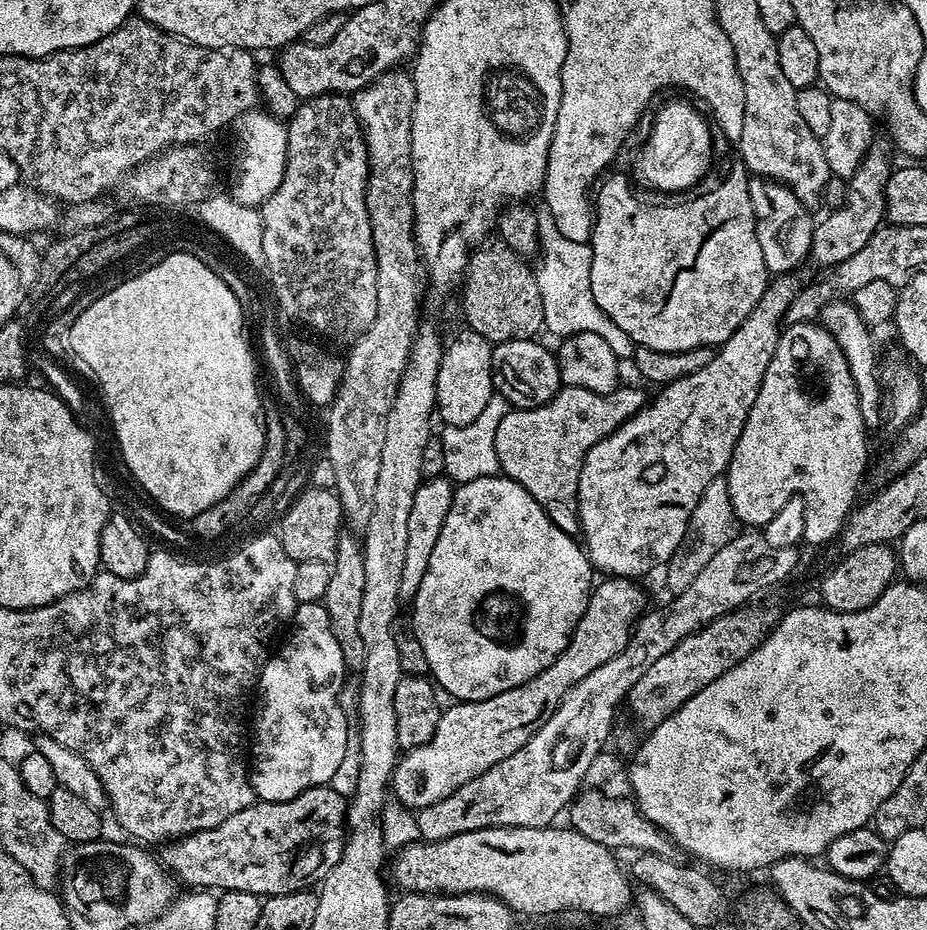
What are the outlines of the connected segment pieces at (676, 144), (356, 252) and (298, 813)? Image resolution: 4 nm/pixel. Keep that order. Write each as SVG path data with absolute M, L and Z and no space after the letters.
M672 102L666 105L657 114L646 147L640 154L637 178L666 192L684 190L702 179L712 162L712 134L709 121L705 120L690 104Z
M329 94L326 96L307 97L297 108L292 119L286 124L288 131L288 153L285 158L285 172L282 174L281 184L259 206L262 220L262 239L265 251L266 271L272 275L272 288L284 307L284 312L292 320L305 324L312 332L325 336L327 343L355 344L364 331L374 322L374 313L378 310L378 268L376 255L374 254L372 231L370 230L370 218L366 210L366 182L368 181L368 151L364 145L364 134L360 131L360 121L356 119L356 111L352 109L351 99L344 94Z
M325 786L323 788L311 788L302 794L298 794L298 798L280 802L274 800L271 802L254 802L246 810L242 810L238 814L234 814L230 818L226 818L226 822L222 822L217 828L210 830L202 830L196 832L192 836L185 836L179 840L173 840L165 843L164 856L162 855L162 863L181 885L192 884L196 890L223 890L225 892L233 892L234 890L246 890L250 894L261 898L269 896L281 896L282 894L290 894L291 892L302 892L313 887L312 883L323 881L328 873L332 871L332 867L340 860L340 856L344 853L346 845L346 817L348 815L348 804L346 796L340 792L335 792L335 787Z

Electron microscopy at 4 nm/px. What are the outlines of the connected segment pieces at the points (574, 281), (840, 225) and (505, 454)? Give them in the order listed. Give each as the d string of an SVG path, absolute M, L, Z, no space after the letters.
M537 207L535 214L538 220L538 238L540 239L538 253L540 265L537 263L534 271L538 290L542 294L544 328L552 331L556 338L583 332L598 334L598 338L603 338L610 345L610 350L614 350L616 356L631 357L634 352L631 338L622 330L618 330L618 326L614 326L614 322L610 322L610 318L606 318L606 314L602 314L598 302L594 302L594 294L590 290L591 243L566 238L562 235L562 230L558 230L558 226L554 226L554 214L548 207Z
M879 146L869 148L858 170L854 170L854 174L847 177L844 205L831 209L827 213L829 216L817 228L815 225L811 229L810 260L813 260L818 267L831 270L836 265L846 262L846 258L858 254L858 250L862 250L862 246L866 246L866 242L870 242L872 235L885 223L884 191L889 171L887 154Z
M564 386L542 406L509 410L502 422L498 422L498 434L494 438L500 472L542 506L544 515L551 518L561 534L579 537L578 478L586 454L602 438L638 414L645 403L646 396L627 386L615 388L610 394Z

